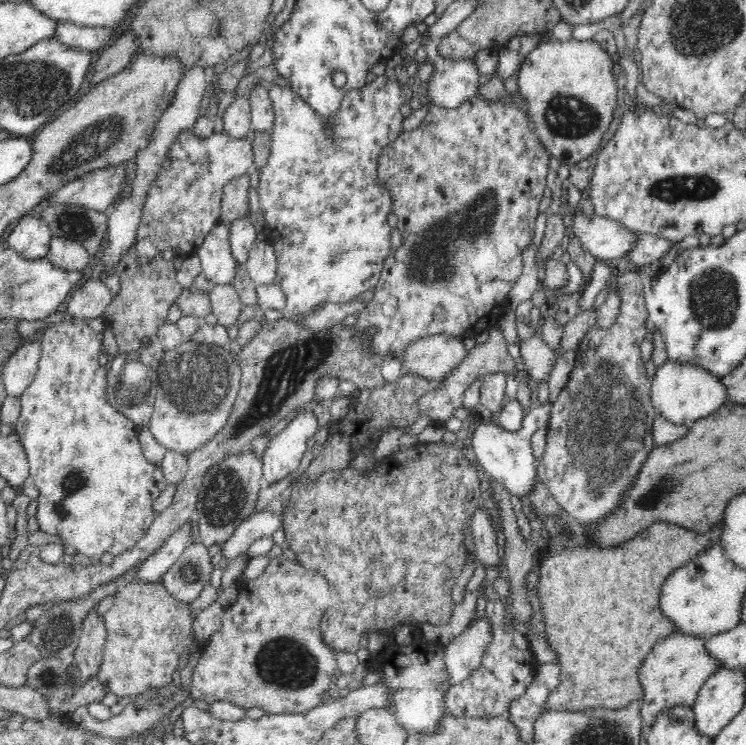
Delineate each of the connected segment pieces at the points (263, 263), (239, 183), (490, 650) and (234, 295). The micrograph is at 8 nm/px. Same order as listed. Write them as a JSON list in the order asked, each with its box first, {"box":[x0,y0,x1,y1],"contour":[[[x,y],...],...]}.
[{"box":[245,236,277,285],"contour":[[[259,236],[254,246],[248,251],[245,267],[257,285],[274,282],[277,256],[272,243],[268,243],[262,236]]]},{"box":[219,172,250,226],"contour":[[[250,172],[242,174],[224,185],[219,222],[230,226],[240,217],[249,218],[249,175]]]},{"box":[444,601,536,717],"contour":[[[502,601],[486,602],[487,614],[483,618],[491,621],[494,627],[494,637],[483,652],[481,663],[476,672],[470,674],[460,684],[447,688],[444,699],[446,714],[453,717],[500,717],[507,714],[508,705],[519,697],[536,676],[536,656],[528,646],[528,639],[516,630],[505,630],[505,608]]]},{"box":[209,284,241,327],"contour":[[[217,284],[209,291],[211,313],[217,316],[217,322],[225,327],[238,324],[240,319],[241,298],[232,284]]]}]

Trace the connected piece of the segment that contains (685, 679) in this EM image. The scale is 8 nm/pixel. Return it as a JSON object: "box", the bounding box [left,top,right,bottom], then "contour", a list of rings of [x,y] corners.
{"box":[638,630,719,729],"contour":[[[675,630],[664,640],[660,640],[660,644],[656,644],[646,656],[644,666],[638,672],[643,688],[640,716],[646,729],[652,726],[654,720],[666,709],[678,704],[692,706],[704,682],[718,669],[719,662],[708,654],[703,637],[686,636]]]}

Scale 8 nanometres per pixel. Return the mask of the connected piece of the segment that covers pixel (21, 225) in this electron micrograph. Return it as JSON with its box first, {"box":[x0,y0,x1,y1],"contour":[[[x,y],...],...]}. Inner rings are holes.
{"box":[7,214,53,260],"contour":[[[27,214],[15,223],[7,241],[19,255],[28,260],[45,258],[53,232],[41,217]]]}

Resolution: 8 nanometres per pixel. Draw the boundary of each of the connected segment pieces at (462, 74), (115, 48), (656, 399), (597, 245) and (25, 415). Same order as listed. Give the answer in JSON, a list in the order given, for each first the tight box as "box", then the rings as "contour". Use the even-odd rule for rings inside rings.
[{"box":[423,39,480,109],"contour":[[[426,39],[423,44],[426,47],[426,53],[428,53],[427,61],[434,65],[433,73],[427,81],[427,99],[433,106],[448,109],[459,108],[464,102],[477,96],[480,73],[478,73],[476,65],[474,65],[474,60],[449,60],[448,58],[440,56],[438,53],[437,39]]]},{"box":[86,33,138,86],"contour":[[[133,33],[123,35],[111,45],[108,44],[100,52],[98,62],[94,64],[90,77],[86,82],[91,86],[123,72],[138,55],[137,42]]]},{"box":[651,360,728,426],"contour":[[[670,360],[656,368],[651,378],[651,403],[658,414],[674,424],[690,426],[722,408],[728,400],[726,387],[720,376],[700,368],[698,365],[680,364]]]},{"box":[571,212,637,264],"contour":[[[595,212],[573,213],[571,229],[578,242],[598,260],[615,264],[635,247],[637,234],[621,222]]]},{"box":[15,318,167,556],"contour":[[[68,318],[48,327],[41,338],[40,360],[38,360],[38,368],[33,376],[32,382],[28,388],[20,396],[21,413],[15,424],[16,433],[20,437],[20,443],[24,447],[26,458],[28,459],[30,480],[37,486],[39,496],[37,500],[36,520],[39,530],[49,534],[50,536],[58,536],[60,541],[70,545],[76,551],[83,553],[86,556],[98,555],[103,553],[112,553],[114,556],[120,555],[128,550],[132,550],[138,544],[138,540],[148,532],[152,521],[156,518],[155,509],[152,508],[156,497],[166,488],[167,482],[164,478],[160,464],[152,464],[148,462],[147,457],[143,456],[143,451],[139,443],[138,426],[122,413],[118,413],[114,406],[115,387],[118,384],[119,372],[126,362],[124,355],[111,358],[110,368],[100,365],[99,356],[102,353],[103,342],[97,332],[92,331],[92,328],[82,320],[69,320]]]}]

